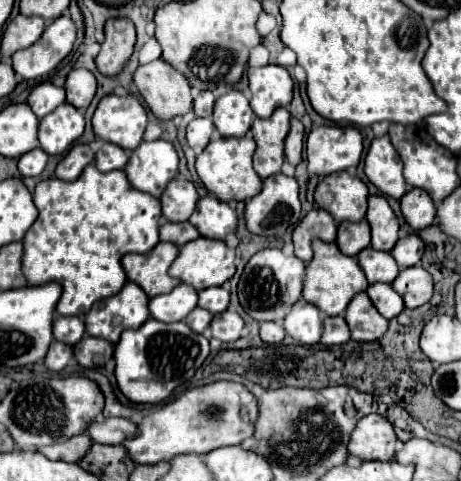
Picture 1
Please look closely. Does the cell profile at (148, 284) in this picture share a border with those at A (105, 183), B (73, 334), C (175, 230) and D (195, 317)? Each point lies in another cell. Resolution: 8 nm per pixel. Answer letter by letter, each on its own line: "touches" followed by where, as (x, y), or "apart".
A: touches (134, 252)
B: apart
C: touches (170, 243)
D: apart

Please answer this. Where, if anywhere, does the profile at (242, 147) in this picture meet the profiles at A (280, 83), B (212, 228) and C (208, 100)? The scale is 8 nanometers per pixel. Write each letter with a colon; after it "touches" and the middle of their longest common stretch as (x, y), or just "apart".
A: apart
B: touches (219, 199)
C: apart

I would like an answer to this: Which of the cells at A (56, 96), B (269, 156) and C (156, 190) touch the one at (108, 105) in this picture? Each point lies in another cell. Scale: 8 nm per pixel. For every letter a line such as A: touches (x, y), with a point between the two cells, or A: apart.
A: apart
B: apart
C: touches (136, 146)

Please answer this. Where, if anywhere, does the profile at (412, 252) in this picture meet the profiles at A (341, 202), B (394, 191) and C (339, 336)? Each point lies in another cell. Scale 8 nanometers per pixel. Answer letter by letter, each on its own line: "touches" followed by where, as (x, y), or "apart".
A: apart
B: apart
C: apart

